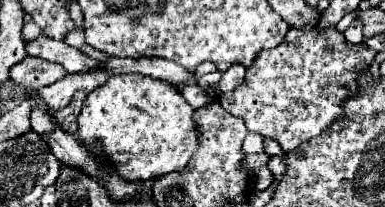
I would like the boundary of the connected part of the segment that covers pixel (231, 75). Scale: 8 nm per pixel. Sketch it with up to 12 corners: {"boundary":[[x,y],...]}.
{"boundary":[[230,66],[216,90],[232,92],[244,80],[244,66]]}

